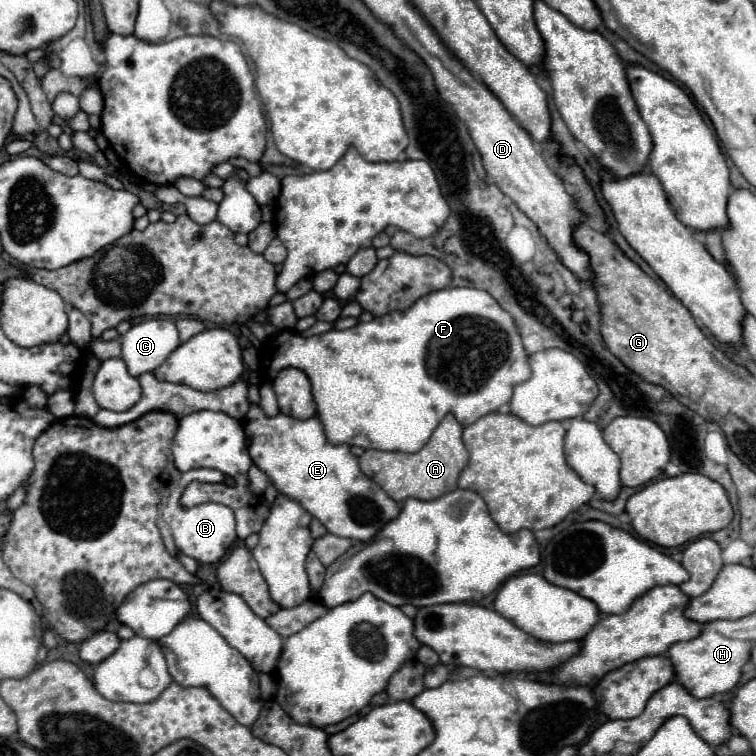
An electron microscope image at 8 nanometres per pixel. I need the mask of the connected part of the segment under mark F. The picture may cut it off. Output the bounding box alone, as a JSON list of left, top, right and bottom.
[262,286,530,452]

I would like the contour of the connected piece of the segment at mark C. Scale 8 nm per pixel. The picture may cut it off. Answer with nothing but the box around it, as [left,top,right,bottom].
[122,318,178,376]

